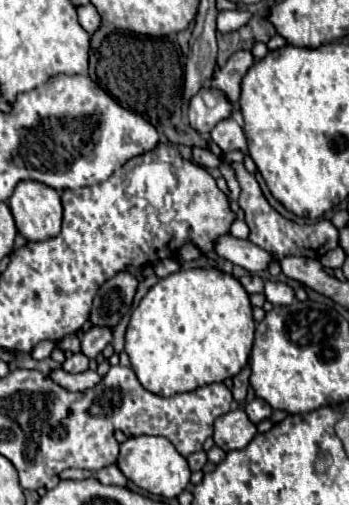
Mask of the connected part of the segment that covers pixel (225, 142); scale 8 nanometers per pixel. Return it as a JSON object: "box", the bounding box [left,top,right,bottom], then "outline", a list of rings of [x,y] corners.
{"box":[210,118,246,152],"outline":[[[226,118],[226,120],[218,122],[212,128],[210,138],[220,146],[222,152],[230,152],[230,150],[242,150],[242,152],[246,152],[244,130],[232,118]]]}

